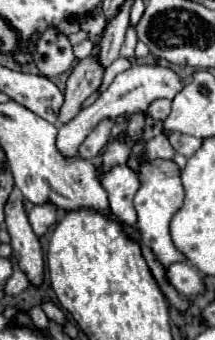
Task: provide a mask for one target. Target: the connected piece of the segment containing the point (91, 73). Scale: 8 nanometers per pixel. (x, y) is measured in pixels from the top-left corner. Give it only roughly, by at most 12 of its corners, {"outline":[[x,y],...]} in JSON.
{"outline":[[97,45],[73,67],[65,103],[57,117],[69,123],[83,101],[101,85],[103,67],[95,61]]}

